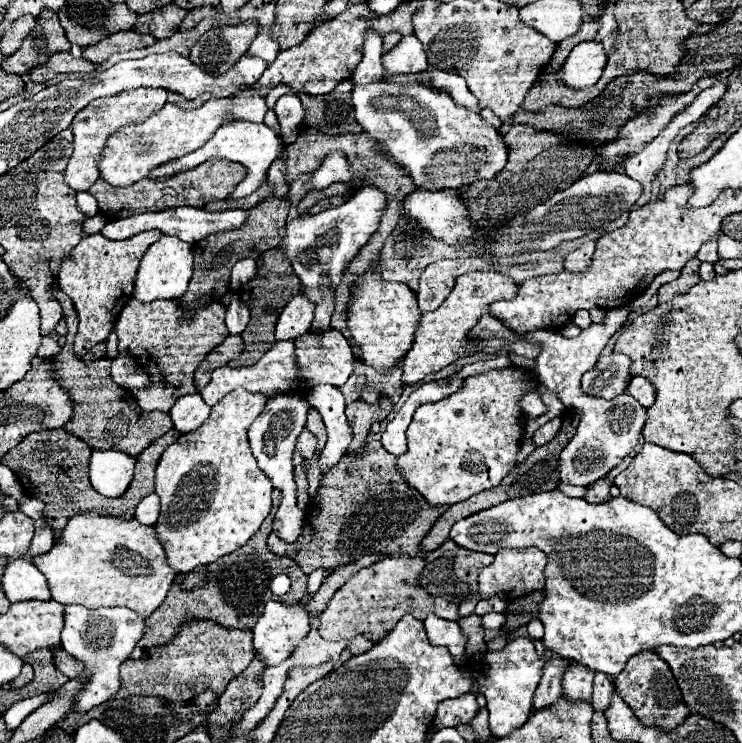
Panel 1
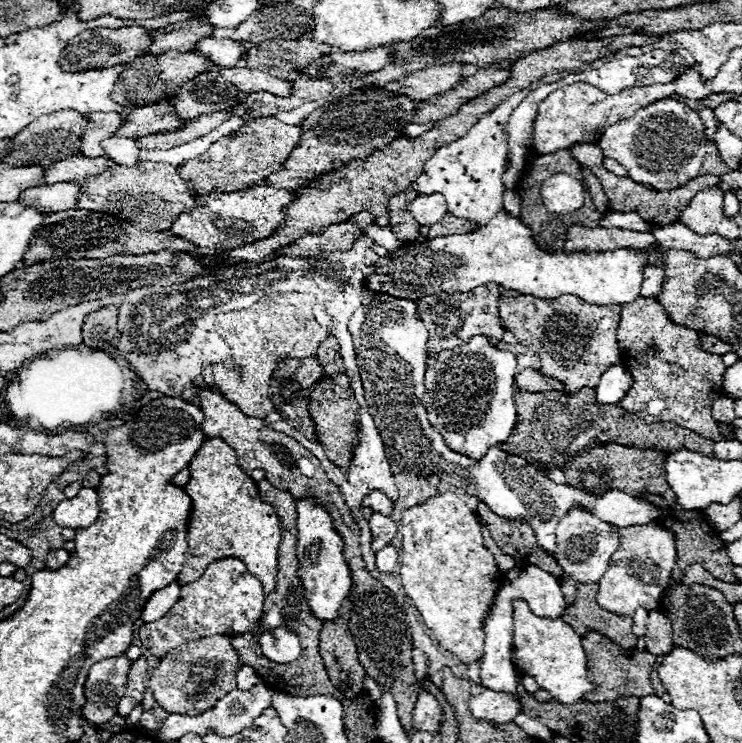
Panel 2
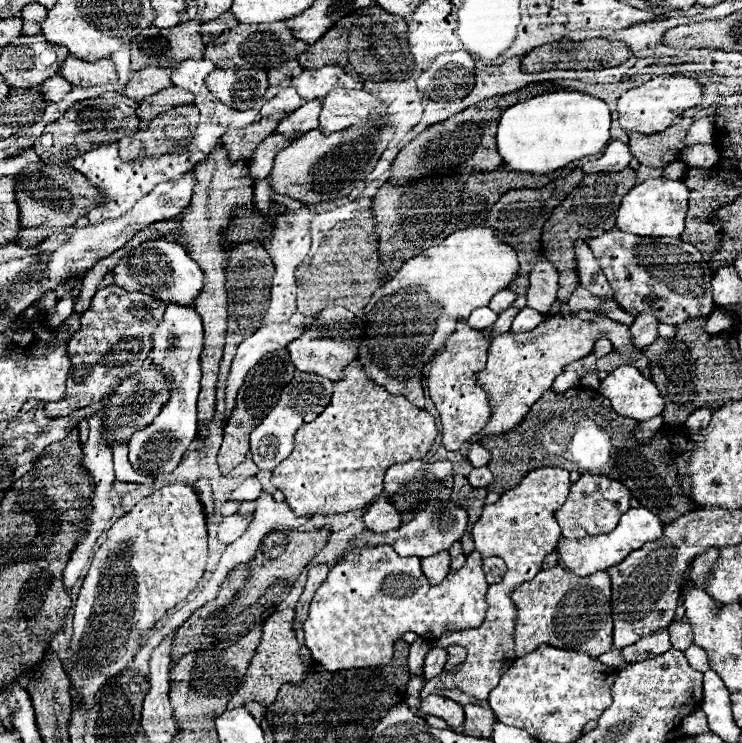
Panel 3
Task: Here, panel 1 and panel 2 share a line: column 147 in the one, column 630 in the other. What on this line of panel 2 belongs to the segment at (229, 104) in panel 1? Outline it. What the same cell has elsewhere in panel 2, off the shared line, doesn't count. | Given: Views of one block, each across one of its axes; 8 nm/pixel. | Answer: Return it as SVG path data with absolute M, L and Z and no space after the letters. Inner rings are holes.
M658 100L640 108L632 120L620 120L606 128L598 144L606 158L614 158L628 170L634 182L650 184L656 190L680 188L696 178L710 146L698 114L676 100Z

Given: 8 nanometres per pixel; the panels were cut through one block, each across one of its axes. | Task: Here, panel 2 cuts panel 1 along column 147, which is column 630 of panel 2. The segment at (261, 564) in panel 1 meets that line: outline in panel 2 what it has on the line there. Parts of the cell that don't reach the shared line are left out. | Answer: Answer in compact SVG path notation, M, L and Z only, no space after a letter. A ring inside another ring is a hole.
M578 584L578 600L566 608L562 620L566 624L570 624L574 628L576 634L580 636L586 636L588 632L598 632L600 636L606 636L610 640L614 640L614 644L618 644L620 648L634 648L636 644L636 636L632 636L632 620L628 616L616 616L616 614L610 614L606 610L602 610L596 602L596 594L598 594L598 584Z

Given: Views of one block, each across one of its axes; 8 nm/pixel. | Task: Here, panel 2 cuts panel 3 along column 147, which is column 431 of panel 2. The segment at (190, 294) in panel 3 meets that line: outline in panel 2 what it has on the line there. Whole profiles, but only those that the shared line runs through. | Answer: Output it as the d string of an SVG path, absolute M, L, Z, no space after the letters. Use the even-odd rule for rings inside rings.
M506 210L498 212L488 226L478 228L470 234L452 234L452 236L438 236L430 242L410 242L394 252L390 252L388 258L380 258L378 264L374 264L374 270L366 276L366 286L374 292L388 292L390 296L410 298L418 300L428 294L438 292L472 292L478 286L484 286L488 282L494 282L498 286L504 286L508 290L516 290L524 296L534 296L540 300L554 300L564 294L574 294L582 300L594 302L594 304L628 304L640 296L642 286L642 270L646 266L646 258L642 252L632 250L616 250L616 252L578 252L578 254L546 254L542 252L532 236L530 228L522 224L520 218L512 218Z

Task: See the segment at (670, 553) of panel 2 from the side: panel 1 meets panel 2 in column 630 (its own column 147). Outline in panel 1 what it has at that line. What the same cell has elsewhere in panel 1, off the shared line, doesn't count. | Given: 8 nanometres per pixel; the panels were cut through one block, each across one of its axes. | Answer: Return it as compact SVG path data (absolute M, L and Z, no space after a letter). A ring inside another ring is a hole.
M92 512L72 516L62 536L58 538L58 542L50 548L50 552L36 556L34 564L46 576L52 600L64 606L66 604L80 604L86 608L124 606L138 612L140 616L150 616L164 602L176 578L176 570L172 570L172 566L168 564L168 558L164 556L164 550L160 548L160 540L156 536L154 526L144 526L136 520L126 522L120 518L106 518Z

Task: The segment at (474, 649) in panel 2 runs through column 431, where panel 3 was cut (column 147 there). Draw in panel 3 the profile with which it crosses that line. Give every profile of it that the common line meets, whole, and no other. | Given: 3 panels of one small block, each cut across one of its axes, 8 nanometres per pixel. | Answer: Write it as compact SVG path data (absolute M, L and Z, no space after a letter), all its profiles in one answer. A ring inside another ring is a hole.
M176 482L160 488L152 496L140 500L126 516L122 516L108 532L106 542L92 558L88 576L84 578L80 596L74 606L74 636L68 648L68 660L64 664L76 696L88 706L98 688L112 676L128 668L130 660L140 646L140 638L178 602L196 590L206 570L208 558L208 534L204 506L198 500L194 488L186 482Z

